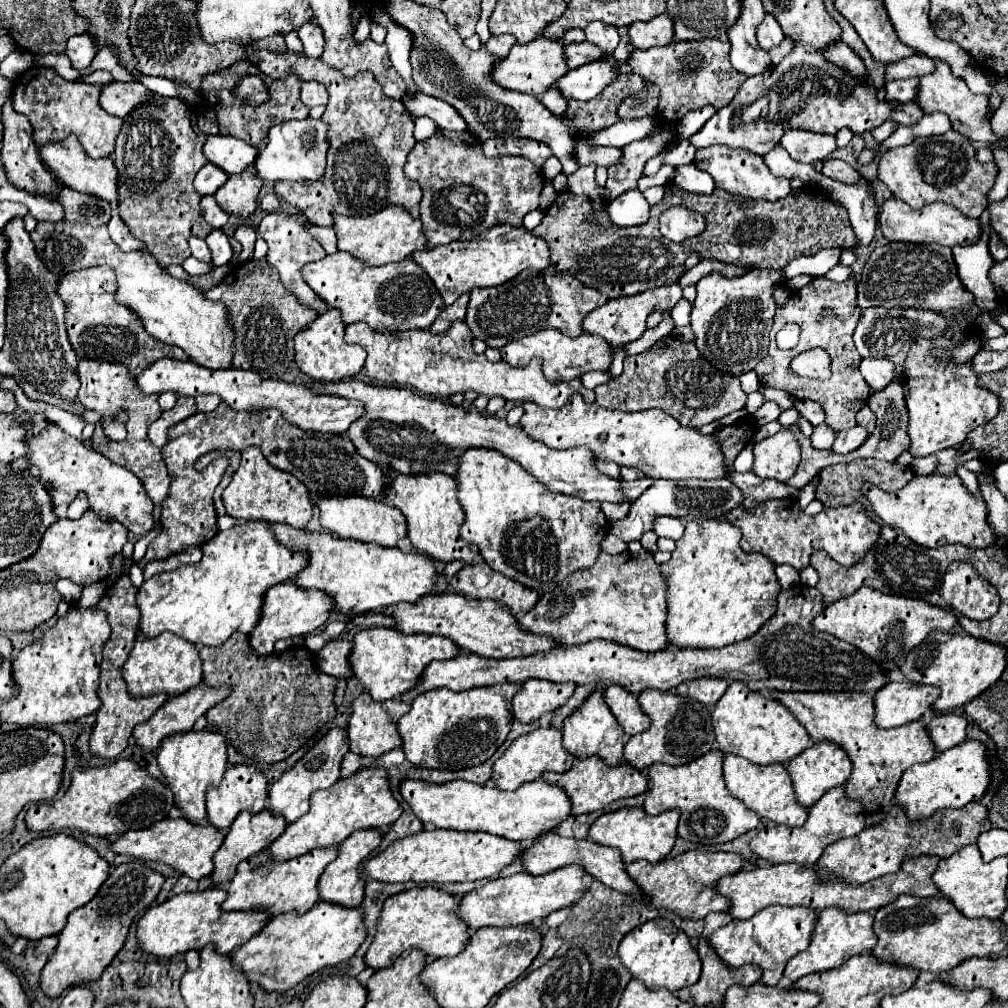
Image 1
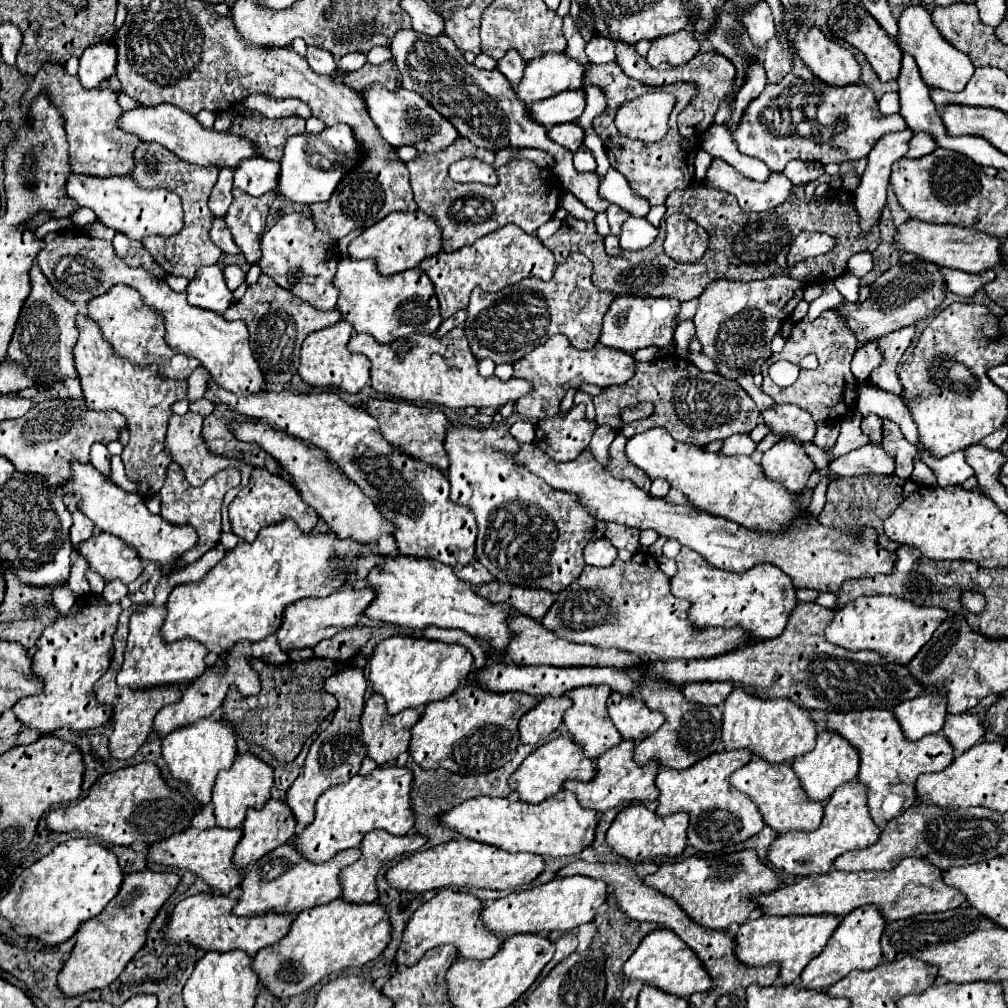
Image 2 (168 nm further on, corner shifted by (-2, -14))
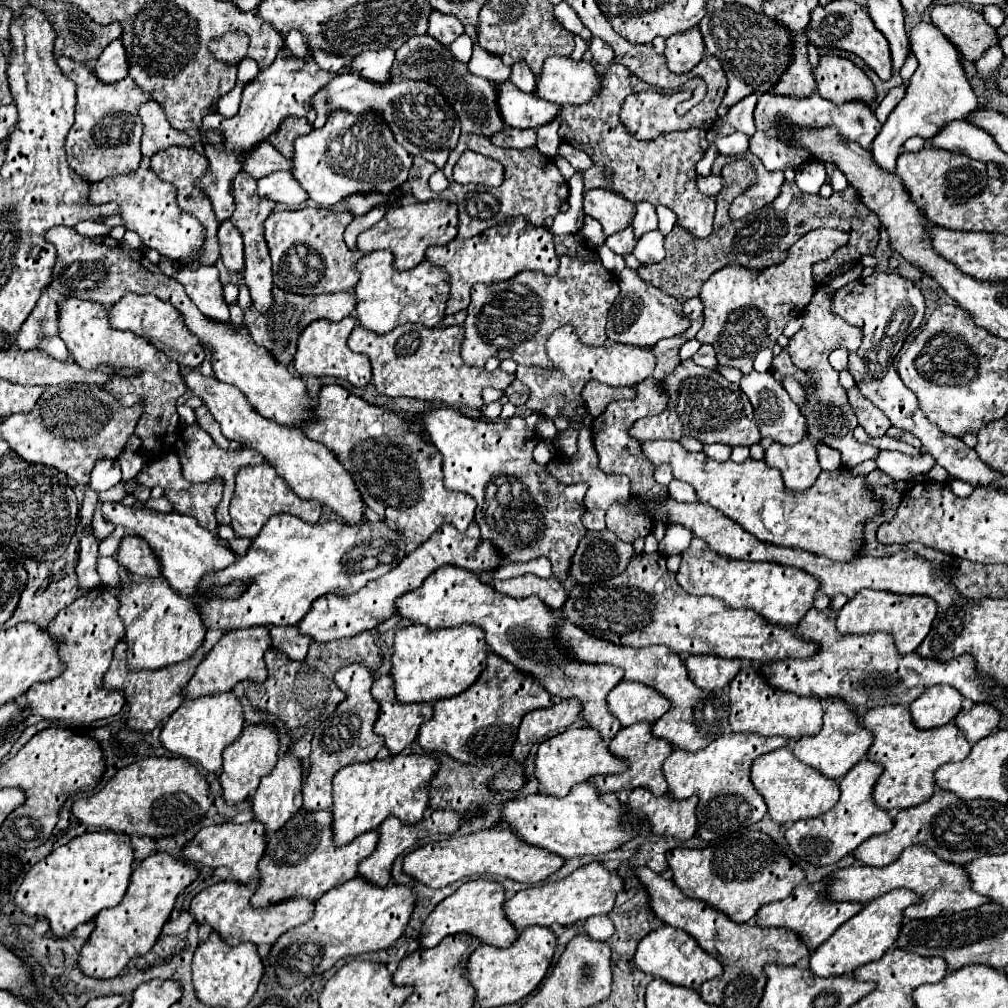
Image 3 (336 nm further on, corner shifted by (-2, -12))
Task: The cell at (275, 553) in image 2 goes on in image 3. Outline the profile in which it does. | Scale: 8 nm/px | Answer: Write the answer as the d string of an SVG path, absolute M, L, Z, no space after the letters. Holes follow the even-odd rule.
M283 513L283 515L273 515L265 523L259 537L253 539L251 547L247 549L247 553L243 557L239 557L235 563L231 563L229 567L225 567L221 571L205 575L199 585L199 589L203 589L203 593L193 595L193 599L197 601L195 607L207 629L219 629L221 633L227 633L233 629L247 629L247 627L255 627L255 625L263 625L269 629L271 627L289 627L289 625L297 625L305 617L305 613L309 611L311 603L317 597L321 597L325 593L333 593L333 595L357 593L369 581L385 575L393 567L397 567L403 557L405 557L405 543L399 539L399 533L395 533L383 521L379 521L379 523L363 521L363 525L327 521L323 525L319 525L319 523L311 525L311 523L303 523L295 515ZM235 581L247 585L247 589L239 597L235 597L235 599L223 599L217 595L205 597L207 589L227 587Z

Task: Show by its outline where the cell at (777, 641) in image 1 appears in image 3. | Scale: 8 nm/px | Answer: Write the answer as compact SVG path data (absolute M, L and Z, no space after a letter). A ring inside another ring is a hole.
M809 609L807 615L795 625L795 635L805 641L817 643L819 649L807 659L785 659L761 665L761 675L771 687L817 699L841 699L859 715L863 715L871 707L889 705L891 697L901 693L903 705L909 705L929 687L941 683L955 687L963 697L971 701L993 701L993 685L975 677L975 663L971 661L971 657L963 655L949 663L927 661L923 657L919 659L917 653L901 657L891 641L891 635L887 633L869 633L863 637L841 635L835 629L835 611L831 609Z

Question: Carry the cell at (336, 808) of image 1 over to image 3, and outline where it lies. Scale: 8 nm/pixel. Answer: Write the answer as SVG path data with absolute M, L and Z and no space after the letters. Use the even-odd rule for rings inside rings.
M389 755L381 761L353 763L333 777L333 843L343 847L361 833L373 831L387 817L397 817L403 825L415 825L427 809L427 781L435 773L433 755Z

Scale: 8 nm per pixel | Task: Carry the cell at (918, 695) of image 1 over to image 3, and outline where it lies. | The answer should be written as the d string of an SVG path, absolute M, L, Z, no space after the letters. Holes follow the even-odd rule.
M935 685L919 695L911 705L911 717L917 729L933 729L949 723L961 709L961 693L949 685Z

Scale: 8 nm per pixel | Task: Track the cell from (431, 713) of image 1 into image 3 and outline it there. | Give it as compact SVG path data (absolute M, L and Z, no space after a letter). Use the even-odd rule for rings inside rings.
M489 653L487 665L471 689L435 703L433 717L421 725L417 743L425 753L447 753L455 761L463 761L467 765L493 765L503 759L503 755L511 755L521 719L529 711L543 709L553 703L553 695L549 695L539 681L525 677L523 671L515 669L503 657Z

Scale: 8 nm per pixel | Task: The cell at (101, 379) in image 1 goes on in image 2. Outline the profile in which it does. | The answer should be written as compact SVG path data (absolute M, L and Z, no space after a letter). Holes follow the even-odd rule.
M77 315L75 325L79 327L79 339L75 343L73 355L85 401L95 411L115 409L127 417L131 439L123 449L121 459L125 463L127 477L139 485L139 495L151 497L163 487L167 467L173 461L171 455L167 455L163 449L167 435L167 409L171 417L171 405L185 399L187 395L187 381L167 379L159 375L159 369L155 365L139 367L115 355L113 347L103 339L99 325L91 317Z

